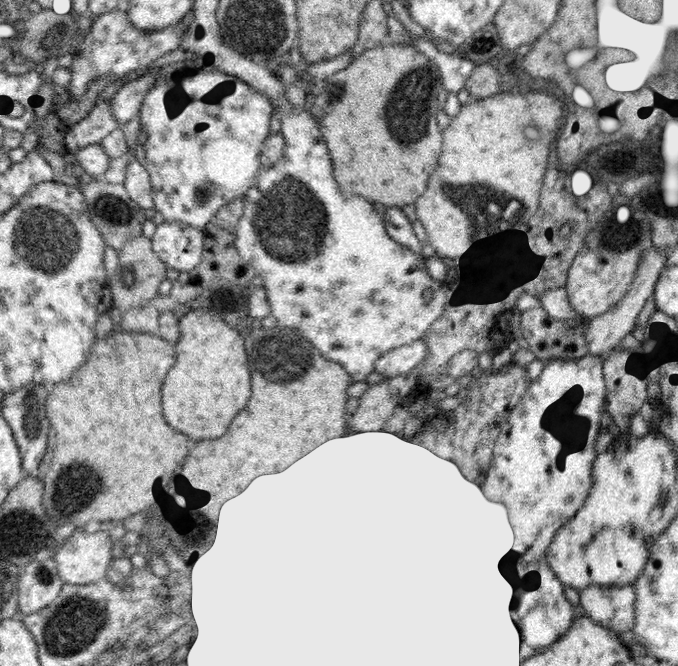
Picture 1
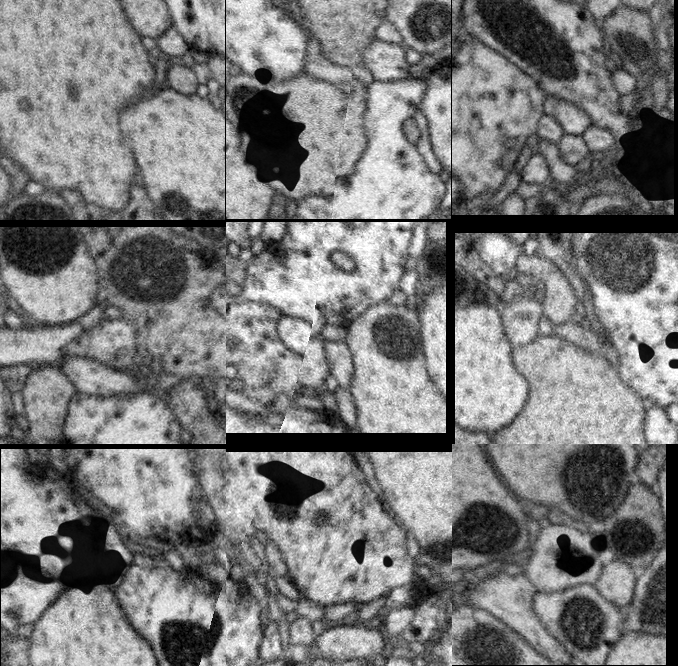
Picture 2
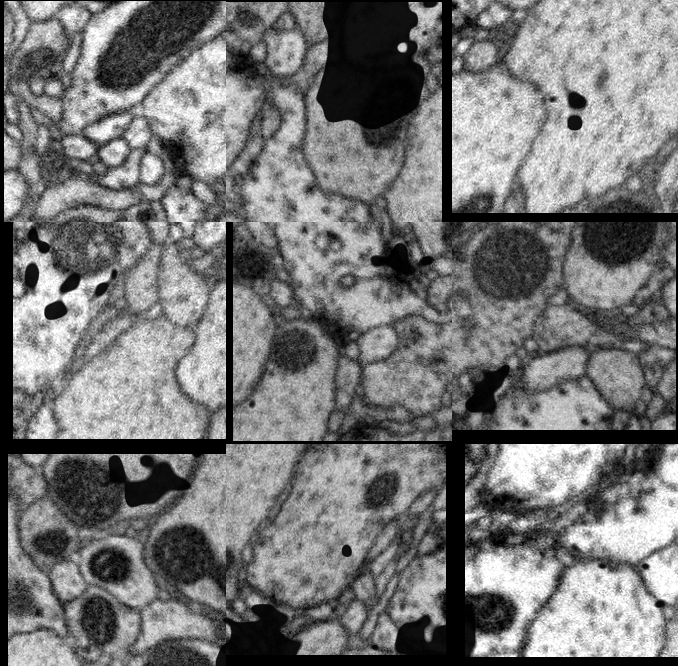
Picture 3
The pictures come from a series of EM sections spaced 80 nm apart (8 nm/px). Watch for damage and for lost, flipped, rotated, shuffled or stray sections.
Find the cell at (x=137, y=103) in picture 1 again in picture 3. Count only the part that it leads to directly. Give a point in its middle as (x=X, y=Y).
(x=110, y=128)

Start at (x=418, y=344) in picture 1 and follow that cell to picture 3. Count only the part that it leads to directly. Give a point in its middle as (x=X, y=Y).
(x=378, y=344)

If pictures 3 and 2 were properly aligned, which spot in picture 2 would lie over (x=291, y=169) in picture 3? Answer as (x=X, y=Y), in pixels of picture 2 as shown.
(x=384, y=164)

